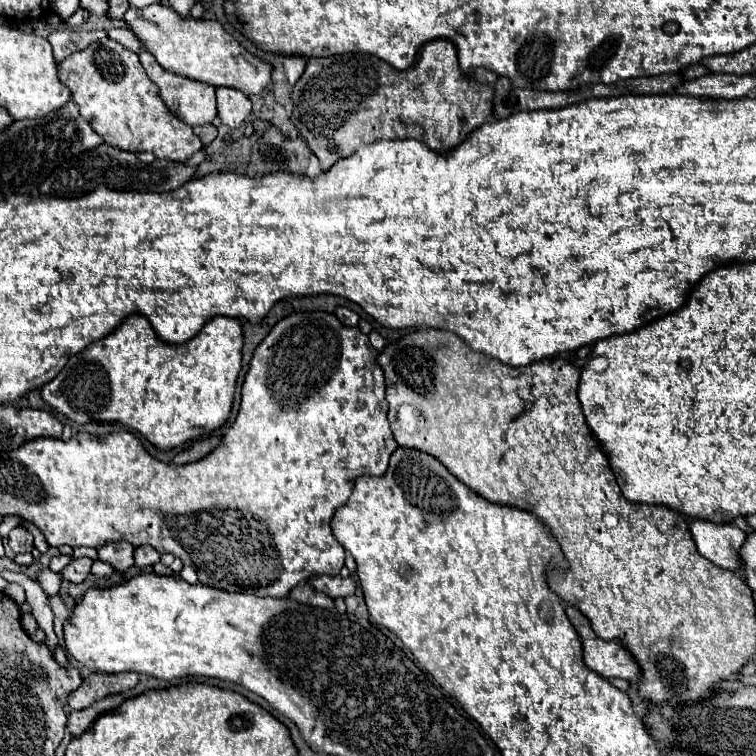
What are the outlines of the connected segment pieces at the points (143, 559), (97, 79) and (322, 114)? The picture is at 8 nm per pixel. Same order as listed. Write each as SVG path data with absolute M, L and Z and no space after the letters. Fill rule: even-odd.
M140 545L136 551L134 551L134 559L136 559L136 567L144 569L144 567L150 567L154 563L160 561L160 555L154 547L148 547L148 545Z
M110 37L96 41L88 45L84 51L76 51L70 57L66 57L60 67L60 81L70 89L74 103L80 109L80 115L92 125L92 129L112 147L118 147L122 151L150 151L158 159L172 159L172 161L186 161L196 151L202 149L200 139L192 133L192 127L186 125L182 119L172 115L168 111L166 103L160 99L158 87L148 79L140 59L136 53L128 51L118 41L112 41Z
M444 39L428 41L418 51L416 63L406 71L396 71L386 61L364 55L364 53L348 53L348 55L332 55L332 57L310 57L304 75L292 89L292 115L296 131L302 139L306 139L310 151L320 159L322 171L328 171L338 159L354 153L354 137L362 143L376 143L382 139L418 139L428 145L434 153L454 151L456 145L464 143L472 131L492 121L492 87L468 81L456 57L456 47ZM368 85L378 85L372 93L368 93Z

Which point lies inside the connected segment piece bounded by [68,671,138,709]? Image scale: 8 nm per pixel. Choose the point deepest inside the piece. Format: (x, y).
(94, 687)

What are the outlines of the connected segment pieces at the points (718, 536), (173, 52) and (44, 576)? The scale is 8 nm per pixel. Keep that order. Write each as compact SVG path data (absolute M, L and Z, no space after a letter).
M692 521L690 523L692 537L698 545L700 555L704 555L714 565L726 567L730 571L742 573L742 561L740 561L740 547L744 545L746 533L734 525L714 525L706 521Z
M154 3L144 9L130 7L124 15L124 21L130 23L132 31L136 31L136 35L144 43L144 49L154 53L156 61L172 73L178 73L178 75L184 75L184 77L190 77L190 79L196 79L196 81L202 81L202 83L208 83L214 87L232 87L232 89L242 91L248 97L260 95L272 83L272 69L274 67L270 63L264 63L262 59L254 57L250 51L246 51L218 21L192 19L192 17L180 19L170 7L162 7L162 3Z
M49 568L42 569L38 574L38 581L44 592L49 596L56 596L59 593L62 577L52 572Z

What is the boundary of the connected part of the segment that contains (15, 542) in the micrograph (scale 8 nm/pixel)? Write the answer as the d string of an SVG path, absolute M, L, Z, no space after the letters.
M14 527L10 531L10 547L14 553L28 553L34 547L34 537L26 527Z

